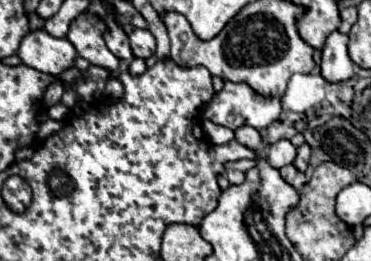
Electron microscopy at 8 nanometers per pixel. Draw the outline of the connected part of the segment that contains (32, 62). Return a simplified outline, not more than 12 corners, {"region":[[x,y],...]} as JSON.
{"region":[[30,31],[18,49],[24,65],[60,75],[78,57],[68,39]]}

